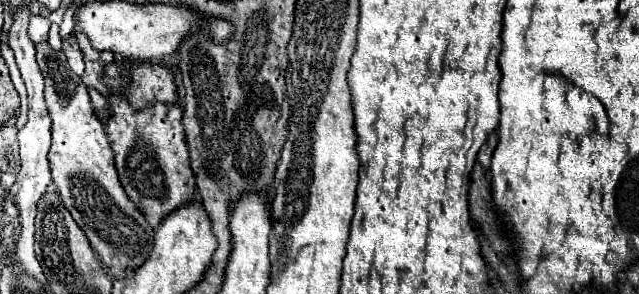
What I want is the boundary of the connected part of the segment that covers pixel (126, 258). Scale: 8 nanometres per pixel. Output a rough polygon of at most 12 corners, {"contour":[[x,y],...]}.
{"contour":[[37,44],[53,186],[115,278],[153,228],[63,50]]}

